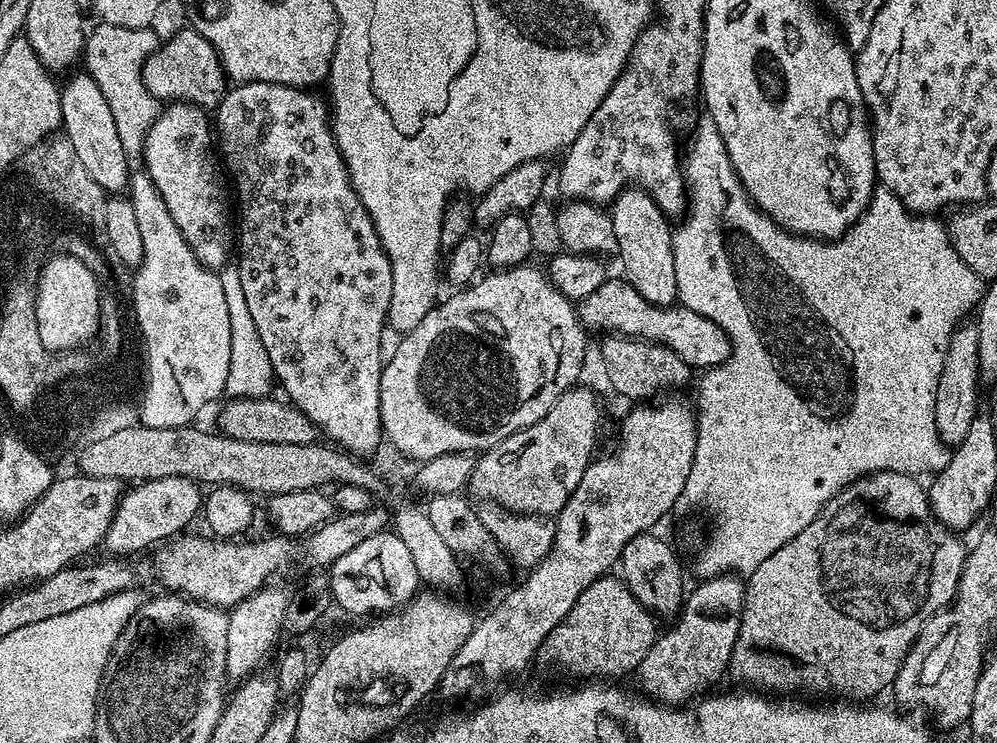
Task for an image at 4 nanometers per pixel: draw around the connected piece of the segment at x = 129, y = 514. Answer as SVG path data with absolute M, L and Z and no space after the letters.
M163 476L157 480L141 480L123 493L106 530L102 544L112 554L138 552L142 548L159 545L183 533L192 519L197 519L202 508L202 488L199 483L185 476Z

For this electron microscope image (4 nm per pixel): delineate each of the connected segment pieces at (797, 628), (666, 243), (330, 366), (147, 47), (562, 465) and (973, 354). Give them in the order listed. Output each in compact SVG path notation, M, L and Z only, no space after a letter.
M873 472L870 476L862 476L859 480L856 480L852 484L847 484L842 491L836 496L831 496L828 499L828 503L824 505L820 510L819 516L814 518L814 522L810 522L810 526L806 526L806 530L802 530L802 534L798 534L794 538L790 538L790 542L786 542L786 546L782 546L778 550L774 550L774 554L770 554L770 558L766 558L766 562L762 562L762 566L758 566L758 570L747 573L746 583L744 584L744 605L741 608L741 620L738 626L737 641L734 642L733 654L729 660L727 671L730 676L733 676L737 680L737 685L751 686L756 690L763 690L768 694L796 694L801 688L804 692L809 692L809 697L812 698L839 698L844 702L868 702L871 696L876 696L879 692L888 692L891 689L893 682L896 680L898 670L904 665L904 660L907 658L908 653L912 651L913 644L916 643L920 632L924 628L924 623L931 618L932 615L943 613L945 609L951 605L952 601L956 598L956 591L958 590L958 582L960 581L960 575L964 569L964 563L969 554L969 549L964 548L964 544L959 540L957 533L951 528L947 528L939 518L932 513L932 507L928 501L928 493L925 485L919 484L915 475L906 472Z
M635 186L623 188L618 193L610 205L610 215L614 222L615 255L620 256L620 264L624 267L623 279L634 286L646 302L663 308L673 307L678 300L678 278L674 278L674 228L669 217L664 215L650 193Z
M240 82L225 91L224 99L219 101L220 108L214 112L214 128L218 133L218 152L222 157L223 167L230 177L234 189L234 200L240 203L240 228L238 224L238 256L240 252L240 269L238 275L242 282L242 294L246 297L246 310L258 326L258 338L270 354L272 375L284 387L283 395L295 404L302 414L314 422L321 433L324 432L333 445L347 450L357 458L368 458L379 444L382 444L380 427L380 379L386 363L385 353L380 353L380 339L386 332L389 319L390 298L392 297L392 275L390 258L384 252L378 238L378 230L358 194L352 188L352 179L348 176L348 167L336 145L330 123L330 108L315 91L294 86L282 86L274 82Z
M104 21L97 25L85 39L85 49L82 53L83 63L86 62L84 68L88 75L94 78L94 82L97 82L110 107L122 148L130 158L134 158L143 151L145 136L162 111L161 101L146 90L141 76L146 58L159 48L160 37L158 38L153 27L117 26Z
M573 386L562 392L556 405L550 409L534 426L526 426L510 438L498 442L476 456L476 465L468 478L468 488L473 497L484 502L502 506L519 516L539 516L555 518L566 506L570 494L578 490L578 482L582 482L582 474L586 474L589 464L594 459L592 447L596 444L596 430L600 424L600 400L588 388Z
M964 322L956 327L950 338L950 346L946 350L946 358L942 366L942 374L938 378L938 390L934 398L934 422L940 440L946 446L955 446L966 438L970 431L970 422L978 418L976 403L981 389L978 370L978 330L975 323Z

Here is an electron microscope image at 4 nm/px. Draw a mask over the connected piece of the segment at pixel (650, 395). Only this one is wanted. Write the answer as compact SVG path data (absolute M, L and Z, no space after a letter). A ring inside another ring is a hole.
M608 334L600 344L600 360L604 363L604 376L612 383L612 388L620 396L632 402L648 402L663 397L671 388L680 388L691 376L693 369L688 367L674 350L650 340L634 340L630 336Z

